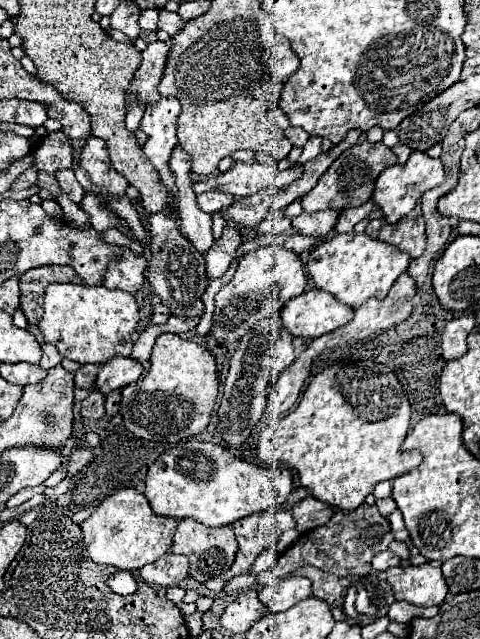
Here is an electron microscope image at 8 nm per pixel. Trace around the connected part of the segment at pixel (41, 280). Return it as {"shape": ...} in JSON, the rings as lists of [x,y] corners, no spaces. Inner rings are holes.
{"shape":[[[40,266],[20,276],[20,310],[30,324],[42,318],[44,288],[52,282],[72,282],[74,276],[76,272],[70,266]]]}

